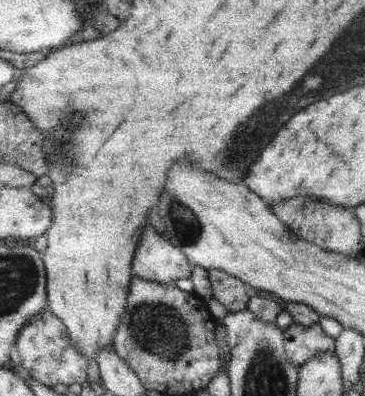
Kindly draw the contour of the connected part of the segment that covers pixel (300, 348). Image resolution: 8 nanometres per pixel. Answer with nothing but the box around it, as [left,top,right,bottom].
[282,321,335,367]

